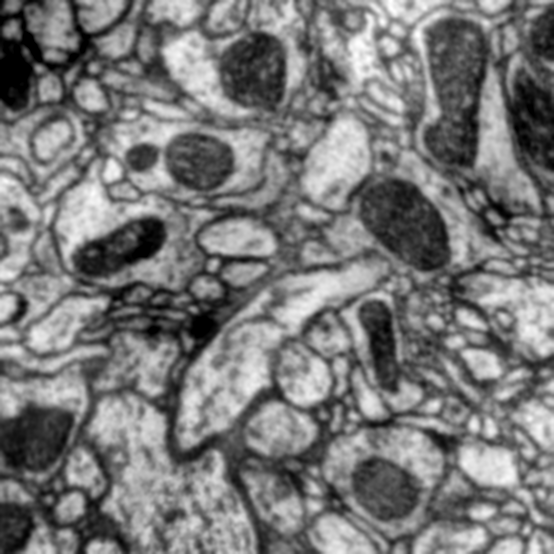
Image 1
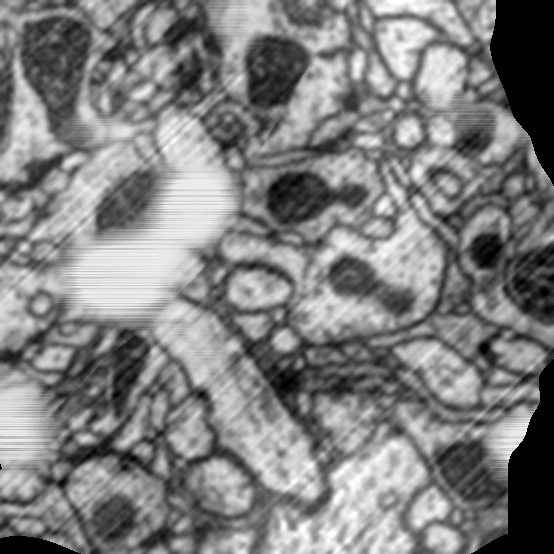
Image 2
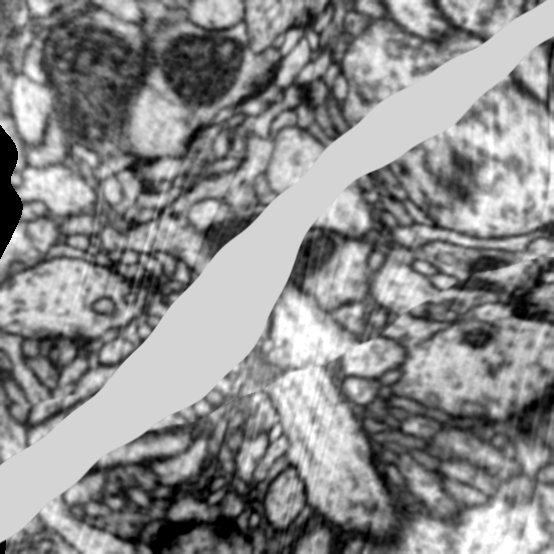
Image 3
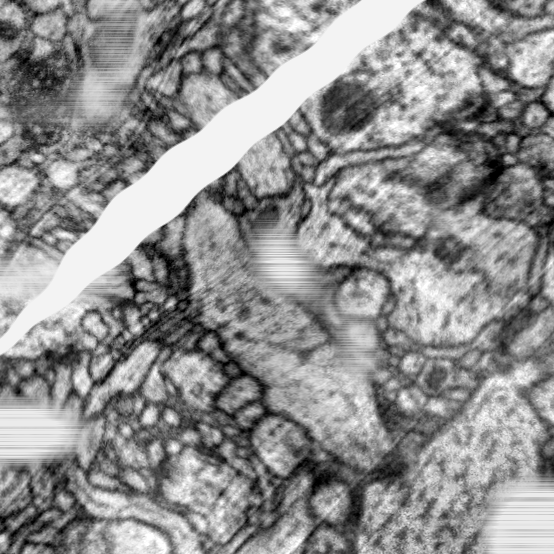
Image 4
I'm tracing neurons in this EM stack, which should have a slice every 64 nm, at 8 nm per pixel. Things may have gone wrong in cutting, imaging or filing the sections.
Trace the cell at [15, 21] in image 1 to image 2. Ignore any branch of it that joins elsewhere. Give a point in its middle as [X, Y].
[479, 72]

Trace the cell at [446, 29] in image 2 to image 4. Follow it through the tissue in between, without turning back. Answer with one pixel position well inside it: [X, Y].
[464, 5]

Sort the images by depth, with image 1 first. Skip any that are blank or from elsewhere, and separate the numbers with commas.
1, 2, 3, 4

